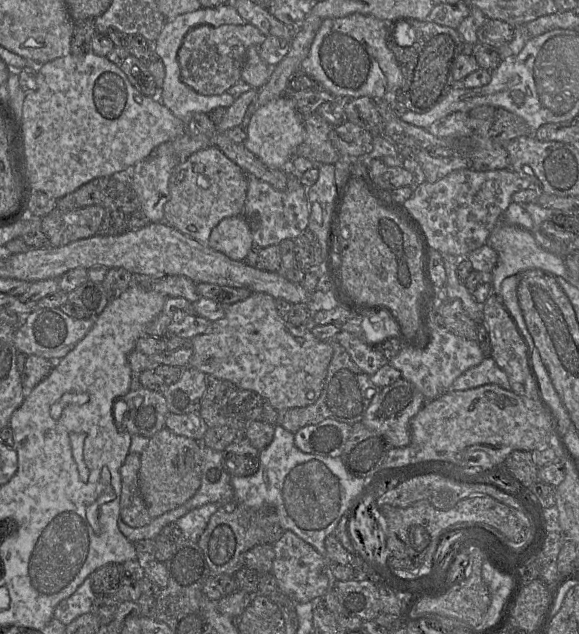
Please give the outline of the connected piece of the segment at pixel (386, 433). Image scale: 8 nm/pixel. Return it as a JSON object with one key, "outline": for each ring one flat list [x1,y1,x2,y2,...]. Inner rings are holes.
{"outline":[[400,378,395,383,382,388,379,396,372,399,361,422,368,429,381,434,392,448,409,446,411,442,410,420,425,403,425,397,414,385]]}

